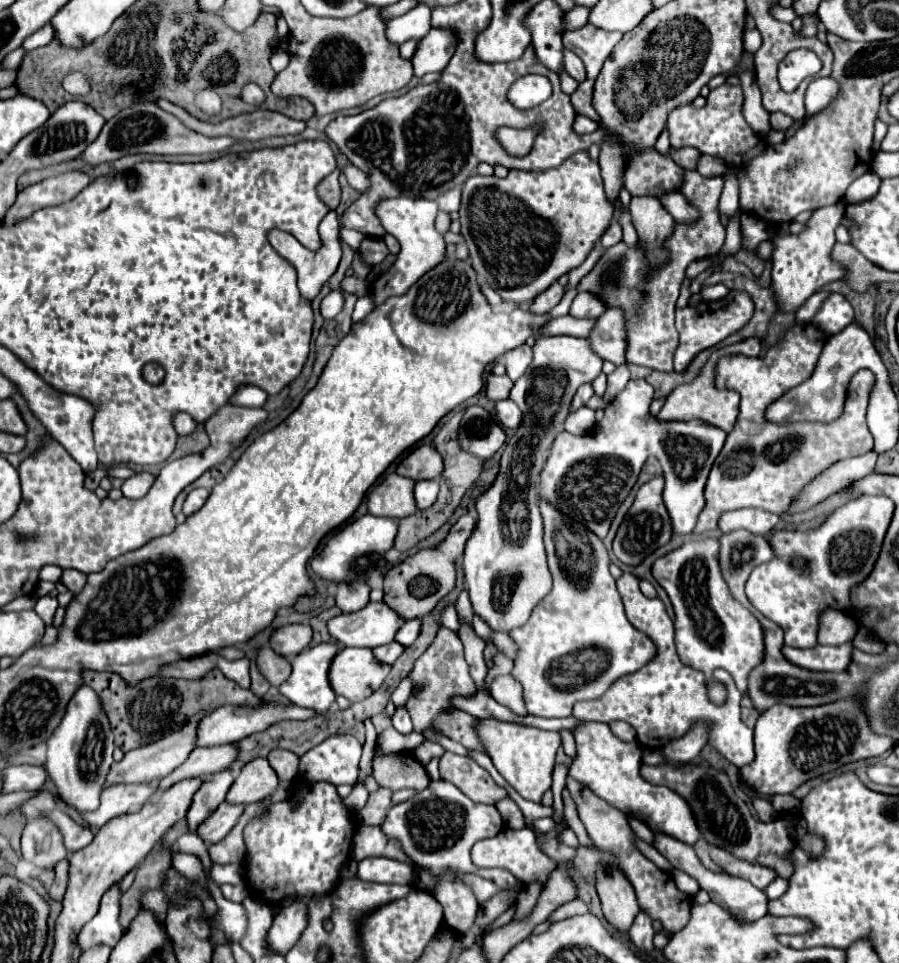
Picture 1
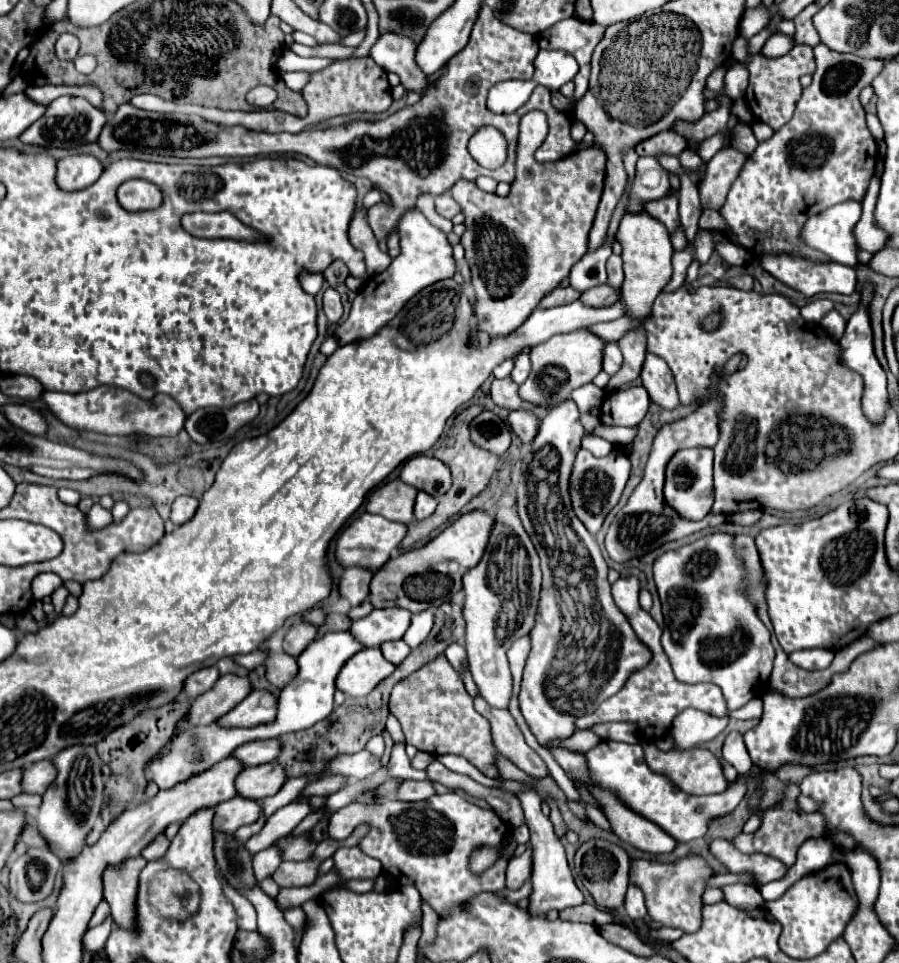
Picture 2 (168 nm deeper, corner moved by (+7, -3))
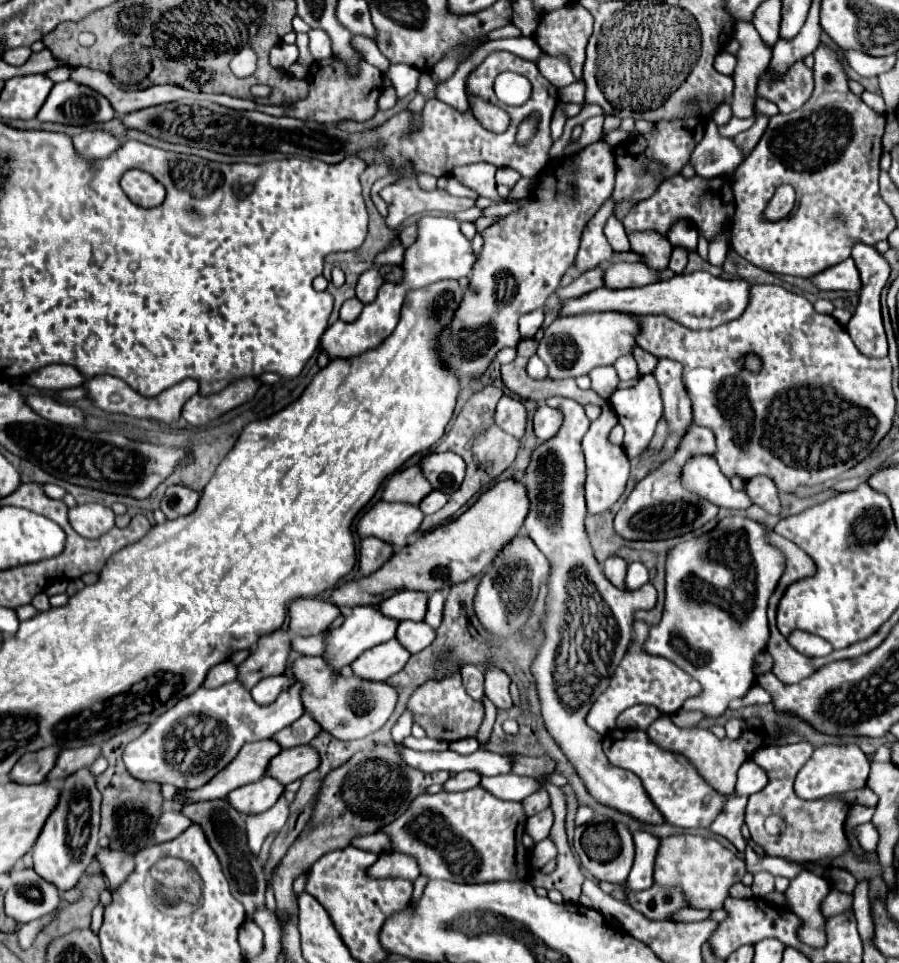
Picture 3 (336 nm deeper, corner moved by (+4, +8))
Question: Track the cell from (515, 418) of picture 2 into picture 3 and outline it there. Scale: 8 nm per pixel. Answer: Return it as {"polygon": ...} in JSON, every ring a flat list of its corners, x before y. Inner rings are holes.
{"polygon":[[539,404,533,414,533,430,539,440,547,440,547,436,553,436,555,430,559,430,559,412,549,408,547,404]]}

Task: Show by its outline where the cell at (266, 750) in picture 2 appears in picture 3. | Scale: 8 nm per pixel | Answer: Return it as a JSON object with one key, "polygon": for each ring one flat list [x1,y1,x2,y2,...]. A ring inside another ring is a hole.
{"polygon":[[303,714,291,726,277,732,271,740,275,740,283,750,285,748,295,748,295,746,301,746,301,744,309,744,309,740,313,736,317,736,319,730,321,730,321,726,309,714]]}

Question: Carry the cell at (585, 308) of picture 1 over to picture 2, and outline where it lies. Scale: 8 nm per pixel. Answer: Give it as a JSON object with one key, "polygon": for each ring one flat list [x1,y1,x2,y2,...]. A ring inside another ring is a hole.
{"polygon":[[596,285,582,293,580,301,590,307,608,307,620,299,620,289,614,289,610,285]]}

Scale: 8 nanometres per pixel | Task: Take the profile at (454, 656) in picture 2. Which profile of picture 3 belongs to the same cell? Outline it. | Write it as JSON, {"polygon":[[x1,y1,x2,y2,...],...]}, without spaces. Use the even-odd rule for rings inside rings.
{"polygon":[[463,664,459,668,459,672,461,672,461,678,463,678,465,690,475,700,481,700,481,696,483,696,483,672,475,664]]}

